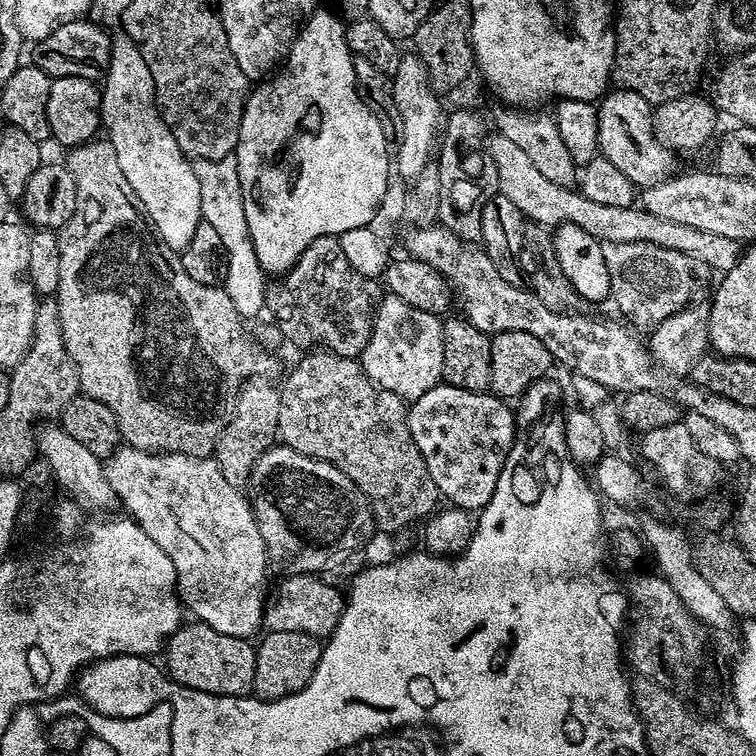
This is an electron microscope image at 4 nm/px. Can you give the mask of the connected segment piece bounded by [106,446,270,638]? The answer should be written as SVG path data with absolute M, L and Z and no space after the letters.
M121 446L117 448L116 453L107 457L106 469L110 482L110 486L116 491L119 503L124 506L128 512L127 515L136 521L136 525L142 530L146 530L146 534L151 540L161 548L170 558L170 562L176 571L176 586L178 589L179 599L182 601L183 607L193 612L195 619L199 623L210 626L214 630L218 630L218 634L230 634L231 636L242 636L252 638L256 631L262 628L262 609L266 604L266 592L264 596L264 587L268 584L268 568L270 569L270 561L268 551L262 542L262 534L258 534L258 526L256 519L252 513L251 503L246 499L245 493L241 489L230 486L230 482L226 482L226 478L222 475L222 470L212 458L197 458L195 456L183 456L182 454L174 454L173 452L147 452L146 450L138 450L137 448L129 448Z

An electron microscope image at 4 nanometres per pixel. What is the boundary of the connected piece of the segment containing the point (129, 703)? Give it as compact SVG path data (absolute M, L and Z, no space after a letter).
M136 655L108 656L87 665L79 673L76 687L87 707L100 716L122 719L141 717L153 706L165 701L172 690L169 677L152 662L149 657Z

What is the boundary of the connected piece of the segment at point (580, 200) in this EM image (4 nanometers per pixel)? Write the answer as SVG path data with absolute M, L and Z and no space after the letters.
M499 134L489 135L486 151L494 162L494 170L498 172L499 195L510 198L510 202L514 202L514 206L518 206L522 215L533 224L573 224L601 242L653 244L666 250L678 250L698 258L716 274L729 272L740 261L742 244L739 240L722 238L722 234L710 234L710 230L698 230L694 226L682 226L680 222L658 218L656 214L650 214L639 206L602 206L600 202L590 202L590 198L583 196L575 187L563 188L550 182L550 178L543 176L530 163L530 157L515 142L510 142L510 138Z

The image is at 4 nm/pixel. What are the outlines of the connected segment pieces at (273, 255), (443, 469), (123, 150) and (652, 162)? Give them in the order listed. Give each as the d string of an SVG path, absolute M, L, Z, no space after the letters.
M317 10L303 21L300 32L296 36L282 67L271 78L257 83L251 89L248 101L244 104L244 113L240 123L240 141L236 144L235 157L238 162L238 182L242 186L242 202L246 210L246 226L250 230L250 238L254 242L254 254L258 258L261 270L272 278L279 278L291 270L294 262L314 242L314 238L323 236L340 236L346 230L366 228L373 223L376 207L384 200L388 192L388 172L390 176L390 141L382 134L382 126L378 126L378 118L370 114L370 110L360 101L358 78L352 65L352 51L346 46L344 37L345 21L335 11Z
M443 382L436 387L426 390L417 400L411 401L408 410L408 425L414 438L414 446L422 454L426 462L426 470L434 482L437 493L444 496L449 505L469 510L485 508L492 500L492 491L500 481L500 471L508 462L508 451L518 439L516 426L517 417L513 409L507 408L505 401L499 396L488 392L471 392L455 388Z
M123 34L117 35L112 41L112 53L110 54L110 62L108 63L108 71L102 80L102 95L100 98L100 118L102 121L103 131L106 133L106 139L113 144L115 153L118 154L119 165L130 186L134 188L135 194L141 200L144 212L153 220L156 232L163 240L166 247L170 247L177 253L183 252L186 246L190 246L190 238L194 238L194 230L198 230L198 226L202 223L200 215L200 191L198 190L198 178L196 177L195 167L190 163L189 157L185 156L184 151L178 146L178 142L174 138L174 134L170 134L168 127L164 125L164 119L160 117L160 109L156 106L156 91L154 90L154 82L150 78L150 68L146 66L146 62L140 53L140 47L135 44L130 37Z
M617 87L615 91L609 91L596 109L599 155L614 162L637 189L652 188L673 175L673 153L656 139L652 129L653 105L642 98L642 94L634 94L629 88Z

